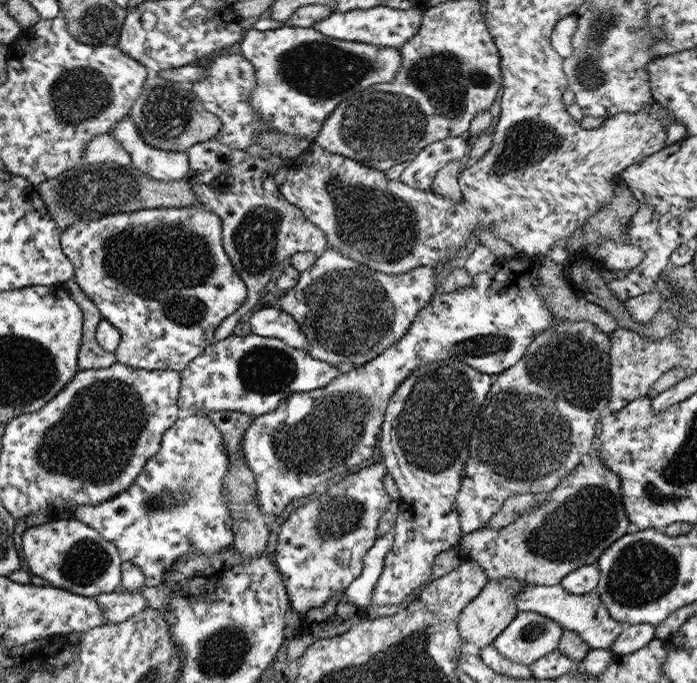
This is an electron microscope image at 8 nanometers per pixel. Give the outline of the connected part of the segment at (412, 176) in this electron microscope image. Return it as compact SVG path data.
M467 136L445 139L425 147L405 167L399 181L408 187L432 191L437 173L466 154Z

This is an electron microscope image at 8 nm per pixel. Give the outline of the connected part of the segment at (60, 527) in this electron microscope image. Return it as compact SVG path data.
M56 518L28 527L22 535L22 546L28 568L51 587L94 598L121 589L122 560L118 549L95 528L90 528L78 519Z

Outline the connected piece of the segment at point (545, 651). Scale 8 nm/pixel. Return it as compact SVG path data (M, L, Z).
M517 612L512 623L494 640L496 651L511 662L522 666L530 666L544 656L557 651L560 639L565 631L546 616L537 612Z

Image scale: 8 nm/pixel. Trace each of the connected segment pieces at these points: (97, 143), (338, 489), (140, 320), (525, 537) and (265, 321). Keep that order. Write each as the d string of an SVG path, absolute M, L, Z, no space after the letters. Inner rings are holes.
M102 134L84 148L82 165L96 163L116 163L120 166L130 165L130 154L110 134Z
M379 462L372 463L370 466L363 465L359 471L347 475L326 492L310 500L308 504L294 508L294 511L284 520L277 535L274 560L284 579L289 604L298 616L304 616L308 611L328 603L334 595L345 592L348 586L360 576L366 552L374 546L378 538L376 531L380 517L392 503L392 498L383 486L386 471L386 466Z
M200 202L190 207L151 208L134 212L120 212L100 217L98 220L90 220L90 222L88 220L76 220L74 224L70 224L68 228L60 231L60 243L64 255L70 259L74 267L73 277L76 279L76 284L96 304L102 318L120 329L120 344L113 354L116 362L126 364L130 368L142 368L150 371L172 369L181 373L190 361L215 342L214 333L216 333L220 323L233 312L236 312L247 298L246 284L234 271L234 266L230 263L230 259L223 248L221 218Z
M600 426L596 428L596 437L592 443L592 450L586 458L568 476L559 482L557 487L539 497L536 507L528 508L516 521L504 528L480 528L474 532L462 533L456 547L460 549L461 560L476 561L489 580L502 580L502 578L516 578L524 584L554 586L560 584L560 580L584 566L594 564L613 542L630 532L631 524L624 509L621 498L620 475L608 470L604 465L604 459L600 457Z
M261 305L250 314L251 333L261 337L280 339L288 346L308 350L308 340L296 319L275 305Z

